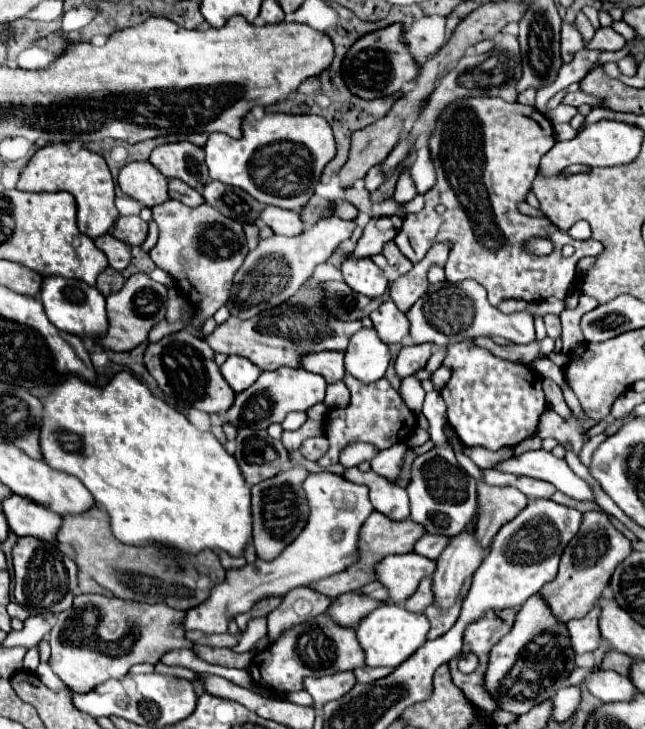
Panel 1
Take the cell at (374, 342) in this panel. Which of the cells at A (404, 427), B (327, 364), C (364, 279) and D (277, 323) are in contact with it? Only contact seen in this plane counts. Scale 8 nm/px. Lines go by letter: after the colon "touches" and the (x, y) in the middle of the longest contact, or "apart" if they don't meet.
A: touches (364, 381)
B: touches (344, 362)
C: apart
D: touches (351, 336)

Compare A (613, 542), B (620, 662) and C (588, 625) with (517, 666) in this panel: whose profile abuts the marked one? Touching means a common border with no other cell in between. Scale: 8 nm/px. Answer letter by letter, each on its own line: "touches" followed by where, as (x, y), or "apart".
A: touches (549, 610)
B: apart
C: touches (569, 638)

